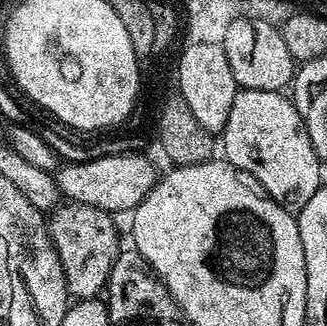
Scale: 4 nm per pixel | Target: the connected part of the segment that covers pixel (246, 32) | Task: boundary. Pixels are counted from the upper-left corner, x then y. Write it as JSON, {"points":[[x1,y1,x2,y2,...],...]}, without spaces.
{"points":[[234,18,228,26,221,41,224,55,228,59,228,67,232,67,232,75,239,89,255,89,256,91,285,90,293,82,296,62,284,44,281,28,260,19]]}

